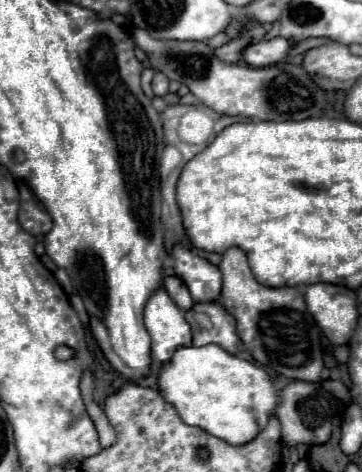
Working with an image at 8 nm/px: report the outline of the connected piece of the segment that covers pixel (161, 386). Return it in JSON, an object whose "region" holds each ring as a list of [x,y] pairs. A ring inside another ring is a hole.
{"region":[[[179,346],[173,358],[161,366],[157,390],[185,424],[203,428],[229,444],[253,440],[277,406],[277,390],[269,374],[247,360],[231,356],[219,346]]]}

